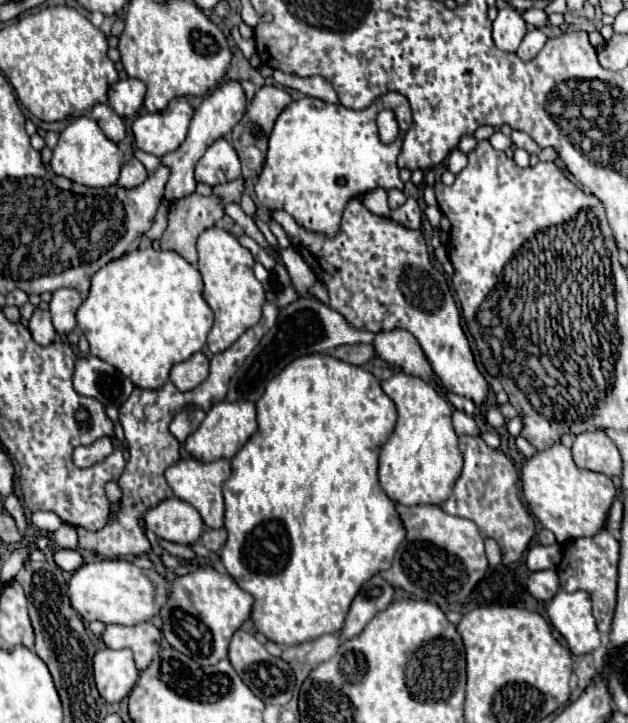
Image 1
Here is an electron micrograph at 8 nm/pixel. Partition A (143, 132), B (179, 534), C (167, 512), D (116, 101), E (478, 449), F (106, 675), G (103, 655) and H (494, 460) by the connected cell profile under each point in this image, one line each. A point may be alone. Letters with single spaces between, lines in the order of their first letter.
A
B C
D
E H
F G

